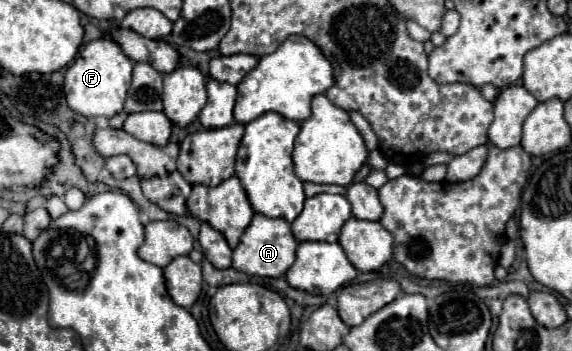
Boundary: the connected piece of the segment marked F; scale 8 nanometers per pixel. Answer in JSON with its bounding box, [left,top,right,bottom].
[63,36,133,118]

